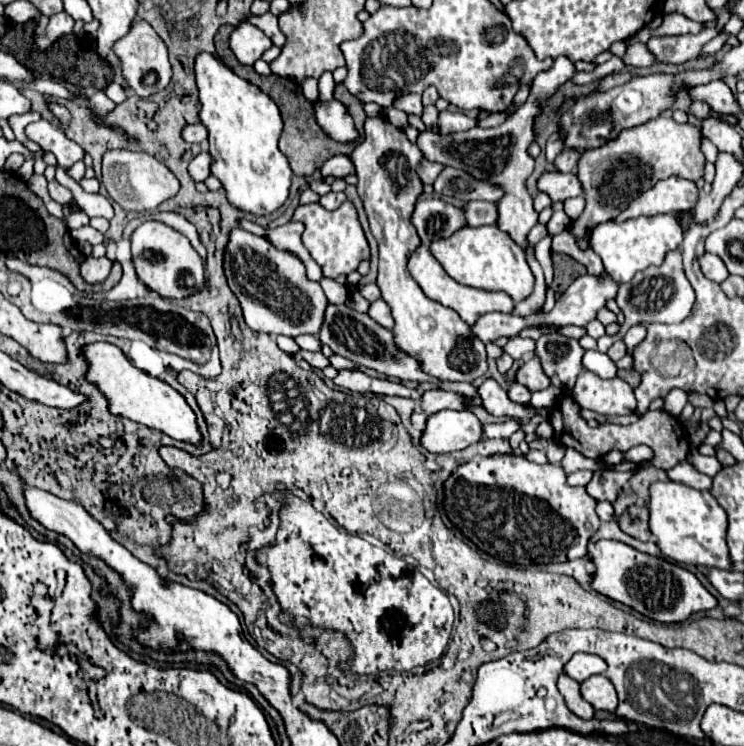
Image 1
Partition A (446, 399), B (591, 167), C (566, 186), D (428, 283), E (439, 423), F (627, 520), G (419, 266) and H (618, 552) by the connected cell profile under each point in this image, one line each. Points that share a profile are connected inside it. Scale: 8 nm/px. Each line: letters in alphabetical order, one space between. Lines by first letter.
A
B
C
D G
E
F
H

